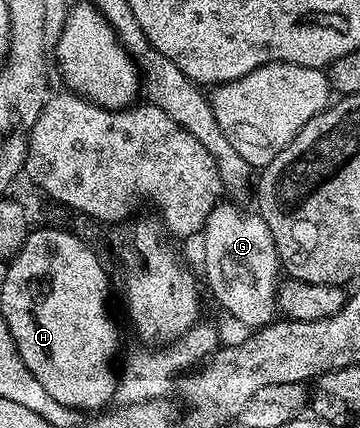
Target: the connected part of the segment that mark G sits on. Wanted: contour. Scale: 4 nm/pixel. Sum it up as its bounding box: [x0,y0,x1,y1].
[202,202,282,330]

